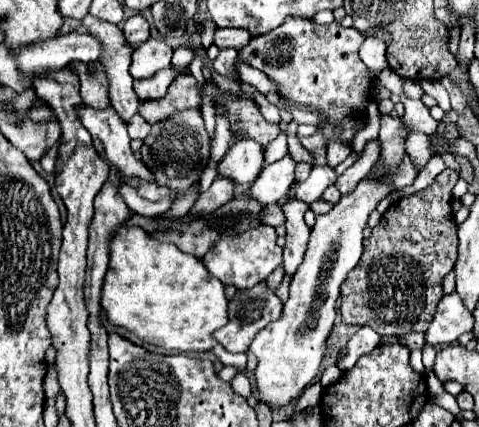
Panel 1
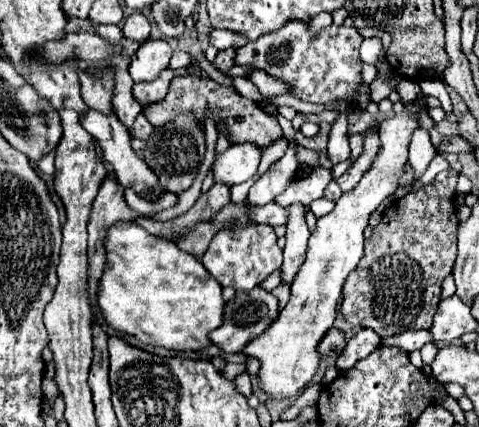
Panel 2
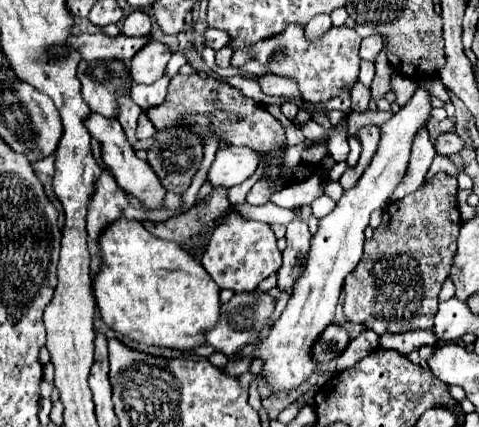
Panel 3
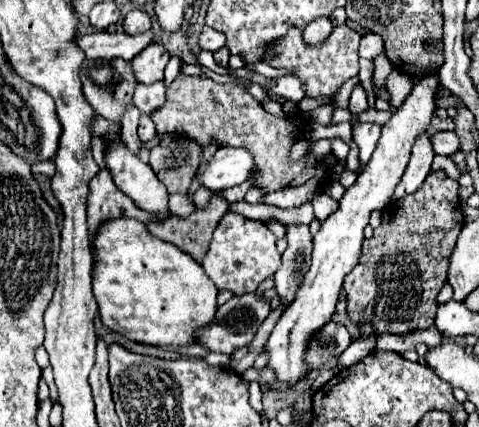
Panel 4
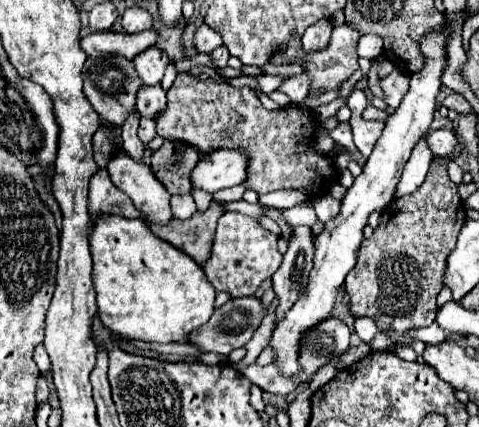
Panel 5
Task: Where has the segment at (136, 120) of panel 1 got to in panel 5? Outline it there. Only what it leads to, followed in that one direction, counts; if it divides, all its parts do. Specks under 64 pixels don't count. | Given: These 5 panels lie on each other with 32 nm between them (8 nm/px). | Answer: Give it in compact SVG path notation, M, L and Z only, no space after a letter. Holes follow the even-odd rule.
M140 118L140 128L138 128L138 138L144 142L144 144L148 144L152 138L156 136L156 124L154 124L154 120L148 120L148 118Z

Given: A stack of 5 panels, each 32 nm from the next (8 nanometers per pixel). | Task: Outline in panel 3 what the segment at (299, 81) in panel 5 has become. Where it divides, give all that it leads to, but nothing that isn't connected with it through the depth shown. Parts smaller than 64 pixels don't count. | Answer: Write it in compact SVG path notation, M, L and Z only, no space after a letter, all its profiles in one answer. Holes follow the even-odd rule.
M260 74L256 76L256 82L260 84L262 92L268 96L298 96L298 86L292 80Z

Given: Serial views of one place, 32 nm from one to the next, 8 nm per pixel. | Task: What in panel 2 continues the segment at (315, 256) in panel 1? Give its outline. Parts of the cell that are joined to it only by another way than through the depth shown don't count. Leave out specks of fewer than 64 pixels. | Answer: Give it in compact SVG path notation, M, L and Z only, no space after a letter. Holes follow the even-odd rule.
M404 110L388 120L380 122L380 152L372 164L372 168L362 176L358 186L336 202L334 210L326 216L320 216L316 222L316 230L310 236L306 260L296 274L290 300L286 308L280 312L278 320L274 320L256 340L246 346L246 354L254 354L260 360L258 382L262 392L270 400L286 400L298 396L298 392L314 378L320 364L318 344L326 336L328 328L332 328L336 318L336 302L340 298L342 284L346 276L358 266L362 258L364 244L364 228L368 226L370 214L380 206L380 202L392 196L398 188L400 170L408 158L408 142L416 128L414 116Z

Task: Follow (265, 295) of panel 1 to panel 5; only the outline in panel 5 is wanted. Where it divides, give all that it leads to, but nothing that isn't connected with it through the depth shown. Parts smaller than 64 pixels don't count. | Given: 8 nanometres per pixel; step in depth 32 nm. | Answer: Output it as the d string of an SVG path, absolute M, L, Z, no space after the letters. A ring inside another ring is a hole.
M244 296L244 298L232 298L224 306L216 308L212 320L204 326L200 326L196 332L190 334L190 342L200 346L204 352L218 352L218 354L230 354L234 348L246 346L254 334L254 330L260 326L262 318L266 316L266 306L256 296Z

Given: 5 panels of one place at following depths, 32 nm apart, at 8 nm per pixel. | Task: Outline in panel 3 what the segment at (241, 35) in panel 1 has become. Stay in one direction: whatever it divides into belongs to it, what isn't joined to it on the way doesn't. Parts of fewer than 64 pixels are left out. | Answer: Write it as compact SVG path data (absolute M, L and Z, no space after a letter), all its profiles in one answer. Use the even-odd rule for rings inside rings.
M212 28L206 30L204 40L214 50L220 50L220 48L226 48L228 46L228 34L226 32L220 32L220 30L212 30Z

